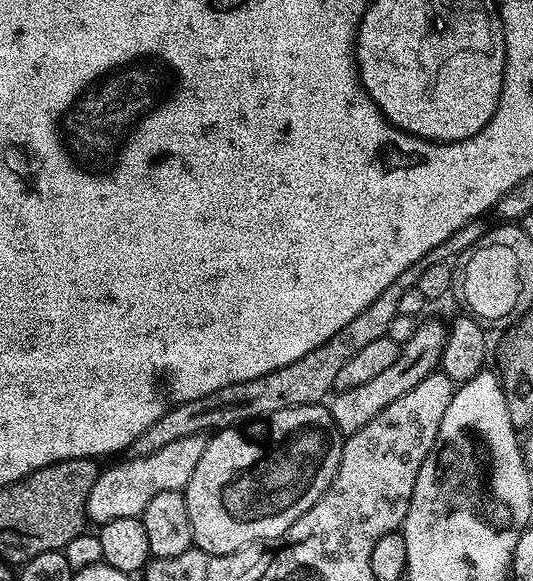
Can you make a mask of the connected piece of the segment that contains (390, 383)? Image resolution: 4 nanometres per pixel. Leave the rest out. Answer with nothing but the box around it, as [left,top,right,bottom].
[328,320,448,434]

